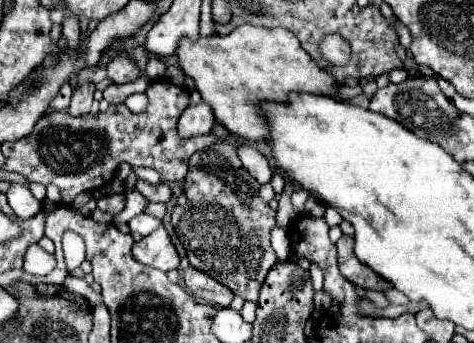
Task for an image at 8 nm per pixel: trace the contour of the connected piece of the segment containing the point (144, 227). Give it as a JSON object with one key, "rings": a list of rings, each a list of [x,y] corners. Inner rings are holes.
{"rings":[[[141,212],[141,214],[137,214],[135,218],[129,220],[131,232],[139,232],[141,236],[149,236],[149,234],[155,232],[159,226],[161,226],[161,222],[159,222],[157,218],[153,218],[151,214],[147,214],[147,212]]]}

